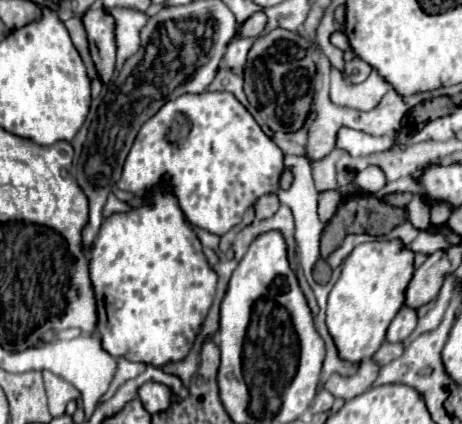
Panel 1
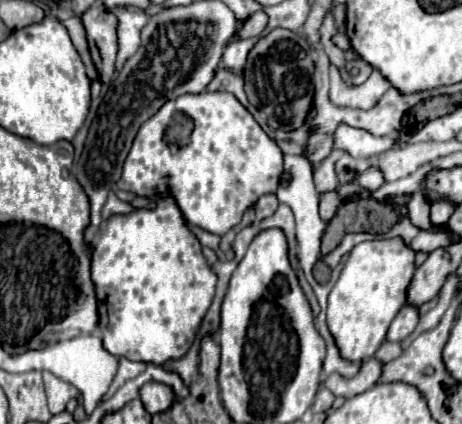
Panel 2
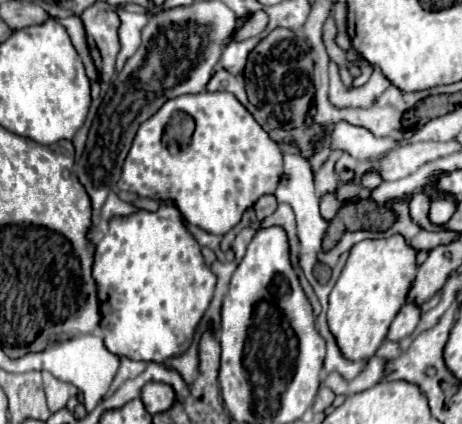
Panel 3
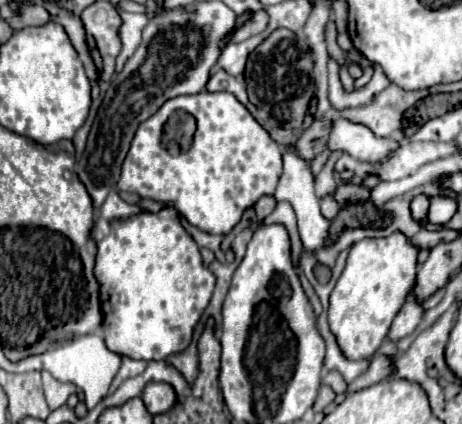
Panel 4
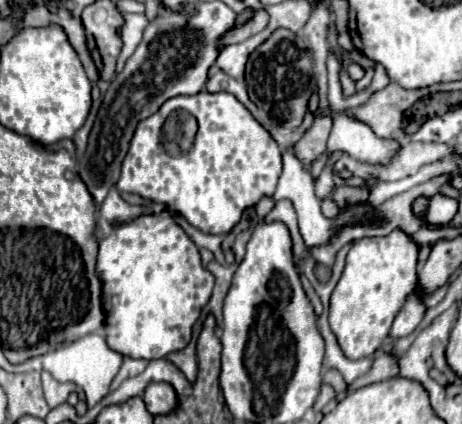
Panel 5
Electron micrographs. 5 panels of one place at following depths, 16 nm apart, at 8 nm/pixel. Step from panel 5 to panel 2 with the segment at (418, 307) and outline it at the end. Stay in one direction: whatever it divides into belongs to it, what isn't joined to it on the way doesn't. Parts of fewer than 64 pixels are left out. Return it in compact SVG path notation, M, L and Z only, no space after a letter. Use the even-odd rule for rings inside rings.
M404 304L402 310L392 320L386 340L390 340L390 342L404 340L406 336L410 336L414 332L416 324L418 324L418 308L412 306L412 304Z

